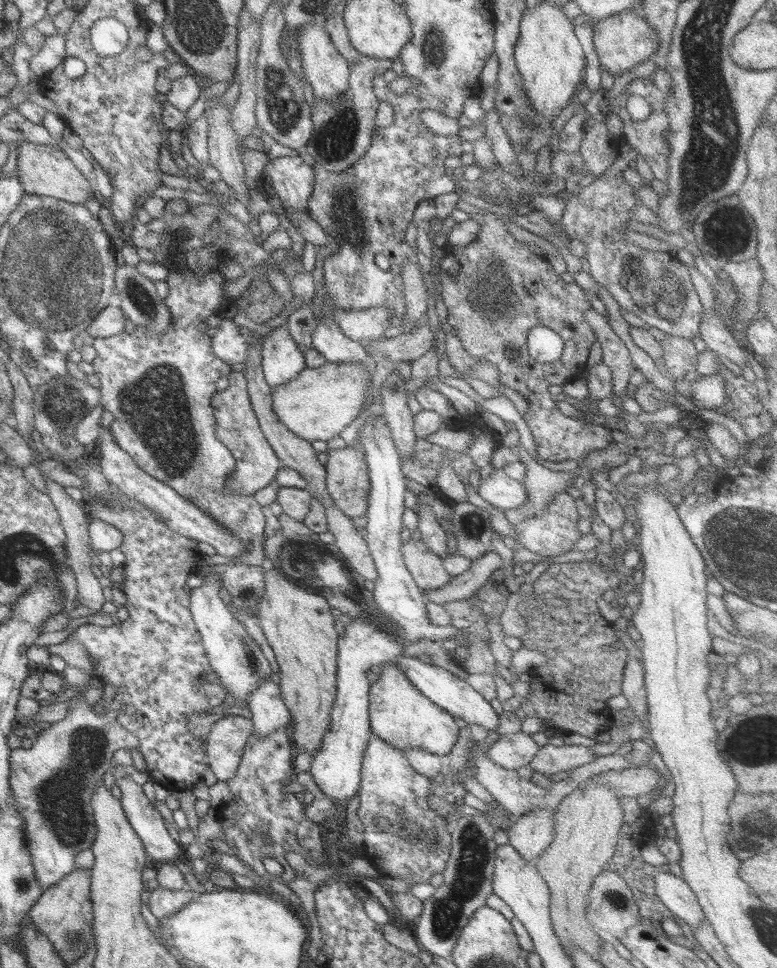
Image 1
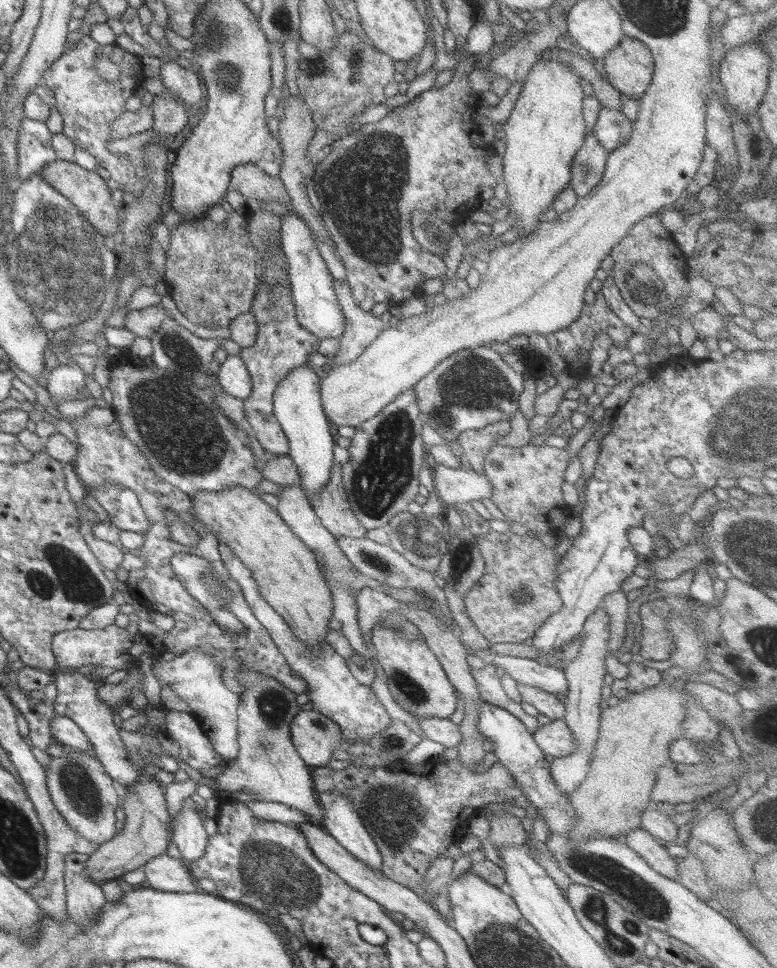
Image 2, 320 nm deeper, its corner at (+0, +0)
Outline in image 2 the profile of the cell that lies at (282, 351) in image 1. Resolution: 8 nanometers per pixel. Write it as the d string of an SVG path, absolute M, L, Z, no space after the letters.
M298 366L275 385L271 397L271 412L288 444L286 456L297 468L298 484L304 494L319 492L328 482L333 462L335 439L329 432L329 422L319 402L319 372L311 372L306 366Z

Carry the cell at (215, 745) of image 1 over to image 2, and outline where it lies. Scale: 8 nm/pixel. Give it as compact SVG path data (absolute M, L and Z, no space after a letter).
M187 651L167 662L156 659L152 672L160 688L166 686L179 700L183 700L189 706L190 714L199 723L216 754L227 763L235 758L237 752L236 708L240 701L239 694L227 690L222 683L219 664L207 655L203 651Z

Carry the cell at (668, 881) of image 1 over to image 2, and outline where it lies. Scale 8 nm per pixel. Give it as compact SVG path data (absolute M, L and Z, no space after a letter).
M640 827L630 830L623 836L623 843L641 858L655 873L677 880L677 864L666 852L666 846L659 845L655 839Z

